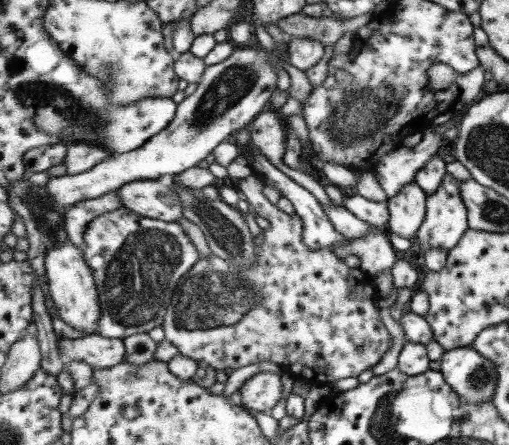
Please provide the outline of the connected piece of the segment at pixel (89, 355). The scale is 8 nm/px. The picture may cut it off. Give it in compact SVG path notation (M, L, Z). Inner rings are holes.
M95 333L92 335L80 337L78 339L60 339L58 342L58 349L65 363L69 364L69 362L73 362L74 360L77 362L86 362L87 364L90 364L95 370L95 368L106 369L111 366L115 366L116 364L123 363L126 353L126 344L124 339L107 338L105 336L101 336L99 333Z

